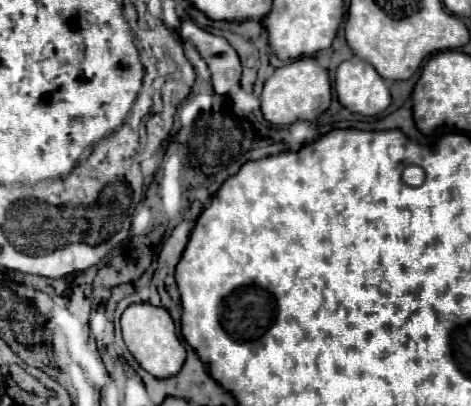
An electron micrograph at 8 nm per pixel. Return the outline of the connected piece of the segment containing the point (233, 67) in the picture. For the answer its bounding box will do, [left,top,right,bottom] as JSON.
[180,19,242,95]

